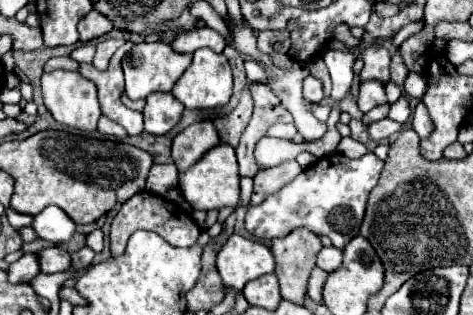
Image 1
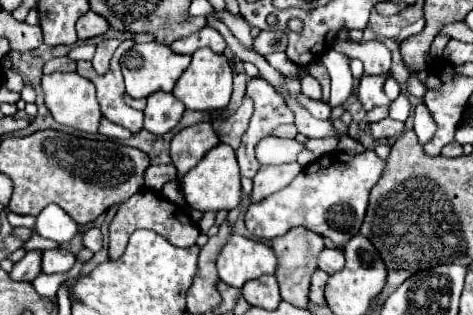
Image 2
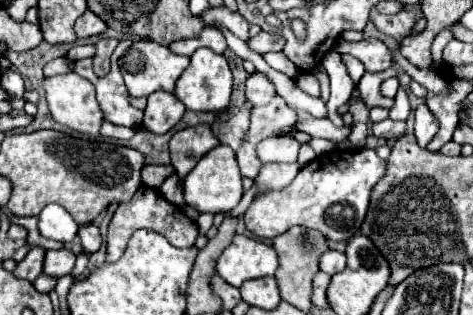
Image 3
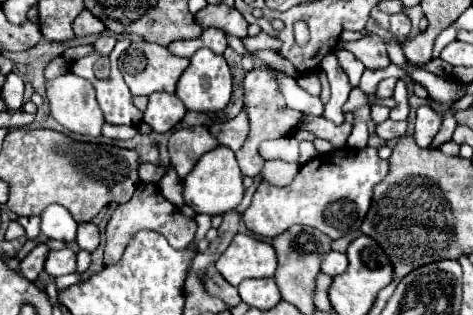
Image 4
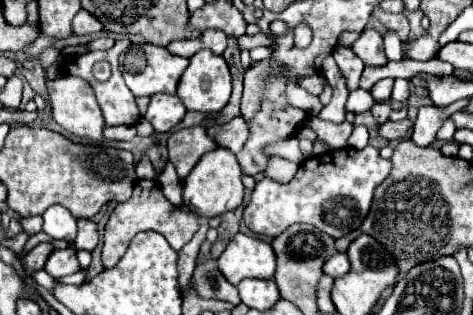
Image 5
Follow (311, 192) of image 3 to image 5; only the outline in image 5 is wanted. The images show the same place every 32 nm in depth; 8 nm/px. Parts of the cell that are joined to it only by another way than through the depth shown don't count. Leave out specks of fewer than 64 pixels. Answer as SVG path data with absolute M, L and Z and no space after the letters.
M346 146L342 150L328 150L320 156L310 156L298 166L292 182L276 182L268 176L256 182L250 204L244 208L244 224L254 234L274 238L288 226L304 222L320 228L332 238L340 238L360 228L370 210L374 190L390 170L390 160L384 160L374 146L366 146L362 150Z

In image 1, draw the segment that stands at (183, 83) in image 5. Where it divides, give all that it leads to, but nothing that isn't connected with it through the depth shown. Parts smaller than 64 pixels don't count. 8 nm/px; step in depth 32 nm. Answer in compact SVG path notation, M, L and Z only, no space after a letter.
M200 48L194 52L192 64L186 68L186 72L180 76L176 86L172 88L172 94L192 110L210 110L226 106L232 96L232 68L224 54L216 54L208 48Z

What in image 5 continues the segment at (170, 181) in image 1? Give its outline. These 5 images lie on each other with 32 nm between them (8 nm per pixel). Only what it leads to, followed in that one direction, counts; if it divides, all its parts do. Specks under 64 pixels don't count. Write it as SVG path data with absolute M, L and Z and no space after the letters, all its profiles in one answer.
M146 154L136 164L136 176L138 178L148 178L148 180L156 180L156 176L158 176L158 172L152 168L152 164L150 164L150 160L148 160Z

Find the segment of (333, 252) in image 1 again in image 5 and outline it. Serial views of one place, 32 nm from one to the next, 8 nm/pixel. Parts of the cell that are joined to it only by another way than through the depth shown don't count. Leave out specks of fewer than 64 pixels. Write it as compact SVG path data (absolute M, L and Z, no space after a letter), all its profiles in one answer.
M336 252L334 256L330 256L326 262L324 262L324 274L332 276L332 278L338 278L338 276L344 276L350 272L350 260L346 254L340 254Z

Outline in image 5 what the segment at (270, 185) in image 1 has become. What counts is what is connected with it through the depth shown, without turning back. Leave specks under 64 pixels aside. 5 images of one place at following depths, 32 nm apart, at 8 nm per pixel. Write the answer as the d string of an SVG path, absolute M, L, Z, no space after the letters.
M274 156L269 159L268 166L266 166L266 176L274 178L274 180L278 180L278 182L282 182L282 180L292 180L299 165L292 162L278 164L277 158L277 156Z

